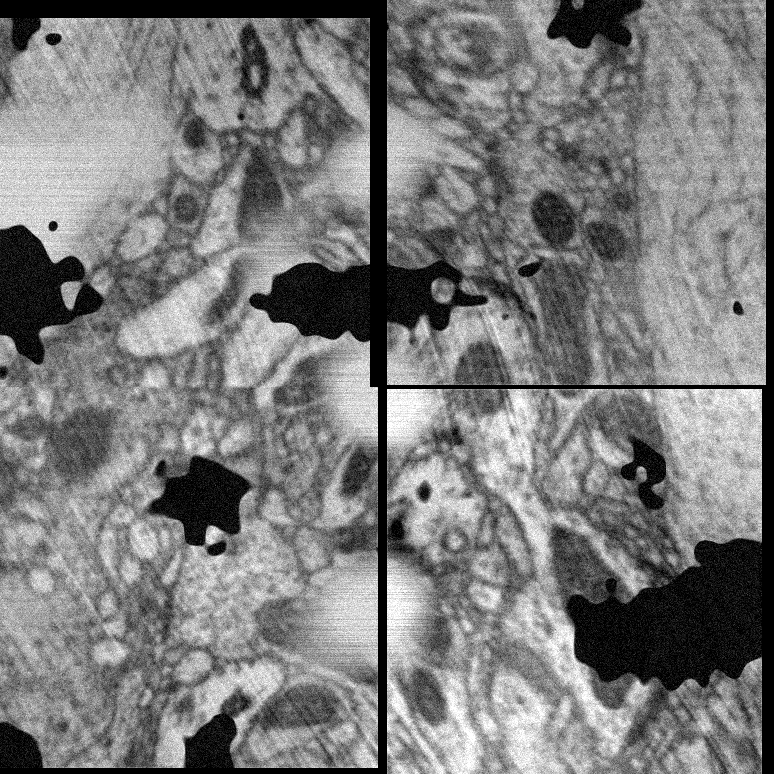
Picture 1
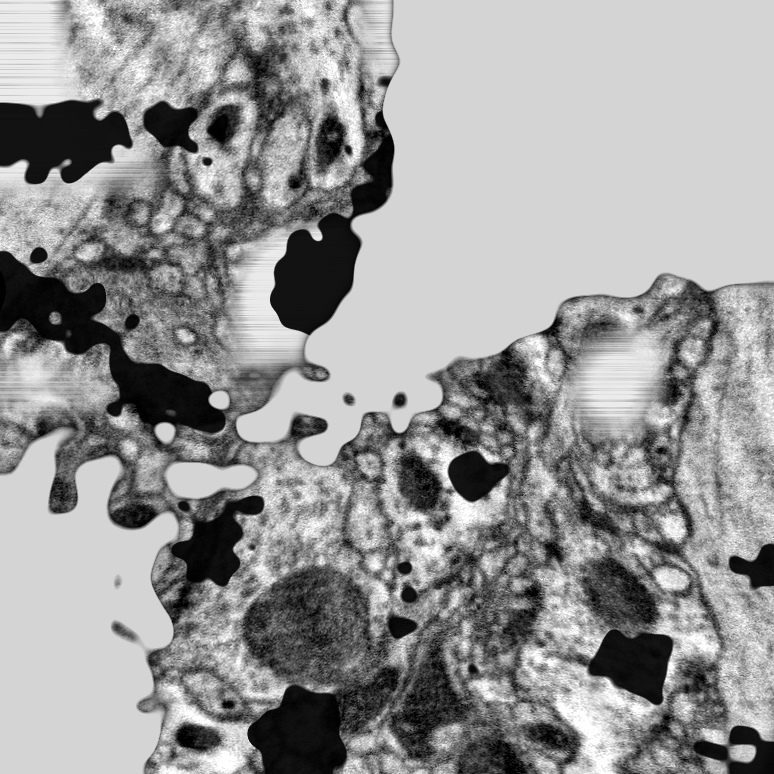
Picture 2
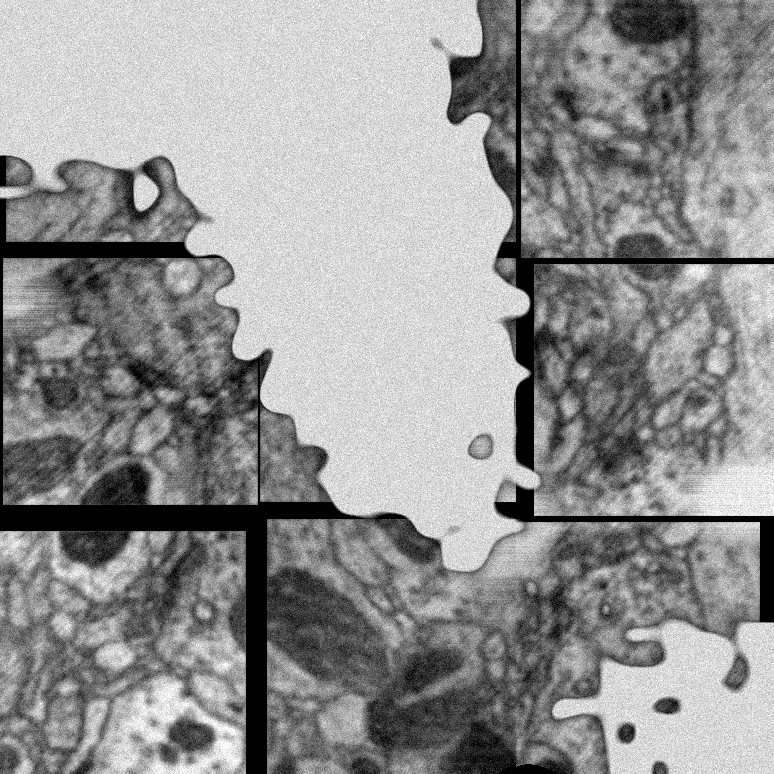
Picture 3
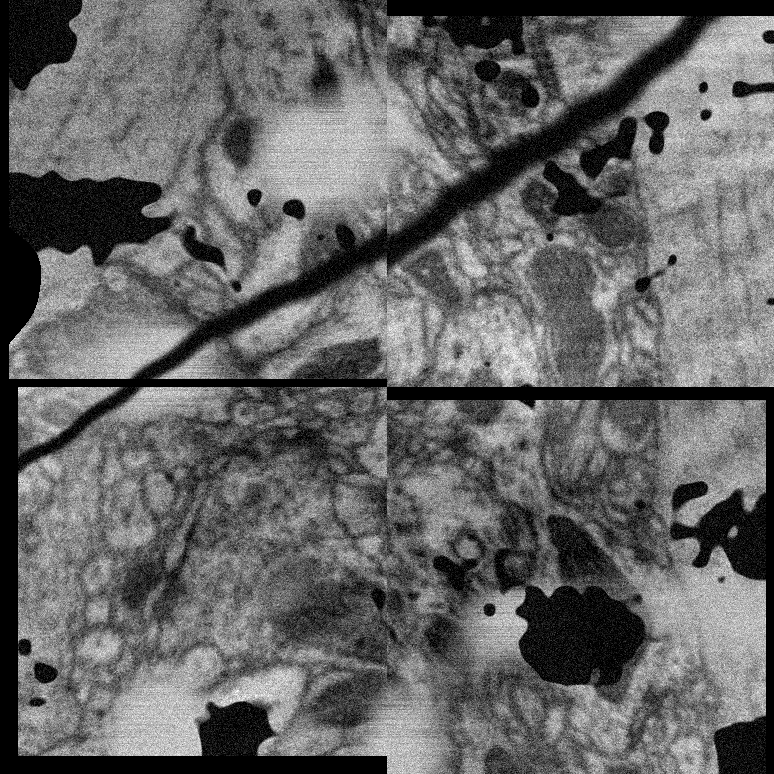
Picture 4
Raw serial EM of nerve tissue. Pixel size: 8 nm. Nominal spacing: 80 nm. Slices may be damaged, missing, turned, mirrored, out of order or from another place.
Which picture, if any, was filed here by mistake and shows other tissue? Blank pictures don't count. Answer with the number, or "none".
none

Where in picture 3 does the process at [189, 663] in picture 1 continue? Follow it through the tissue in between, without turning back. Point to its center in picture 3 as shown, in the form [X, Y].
[213, 691]

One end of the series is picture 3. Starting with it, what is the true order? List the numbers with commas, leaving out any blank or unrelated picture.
3, 2, 4, 1

